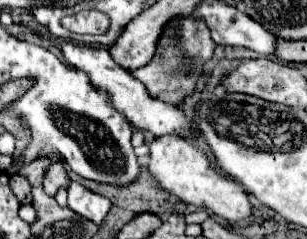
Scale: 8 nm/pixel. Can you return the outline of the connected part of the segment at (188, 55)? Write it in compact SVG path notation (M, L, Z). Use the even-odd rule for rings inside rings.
M192 16L186 20L172 20L158 40L158 56L154 56L144 68L134 70L134 76L144 82L154 98L164 98L164 94L172 90L172 104L182 104L182 100L196 90L202 64L212 58L214 46L216 44L210 38L210 30L202 20L196 20Z

